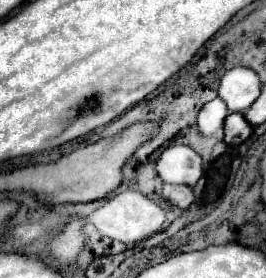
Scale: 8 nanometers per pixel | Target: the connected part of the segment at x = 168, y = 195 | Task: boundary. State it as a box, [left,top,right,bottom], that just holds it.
[163,185,195,209]

